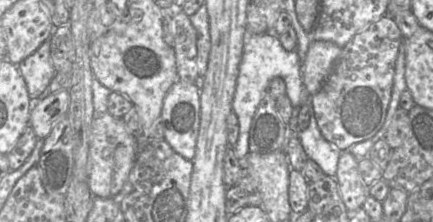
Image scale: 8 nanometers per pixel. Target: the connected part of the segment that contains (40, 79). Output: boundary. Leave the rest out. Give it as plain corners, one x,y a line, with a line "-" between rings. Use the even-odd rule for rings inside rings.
50,39
23,60
18,70
26,83
29,98
38,100
56,73
50,59

